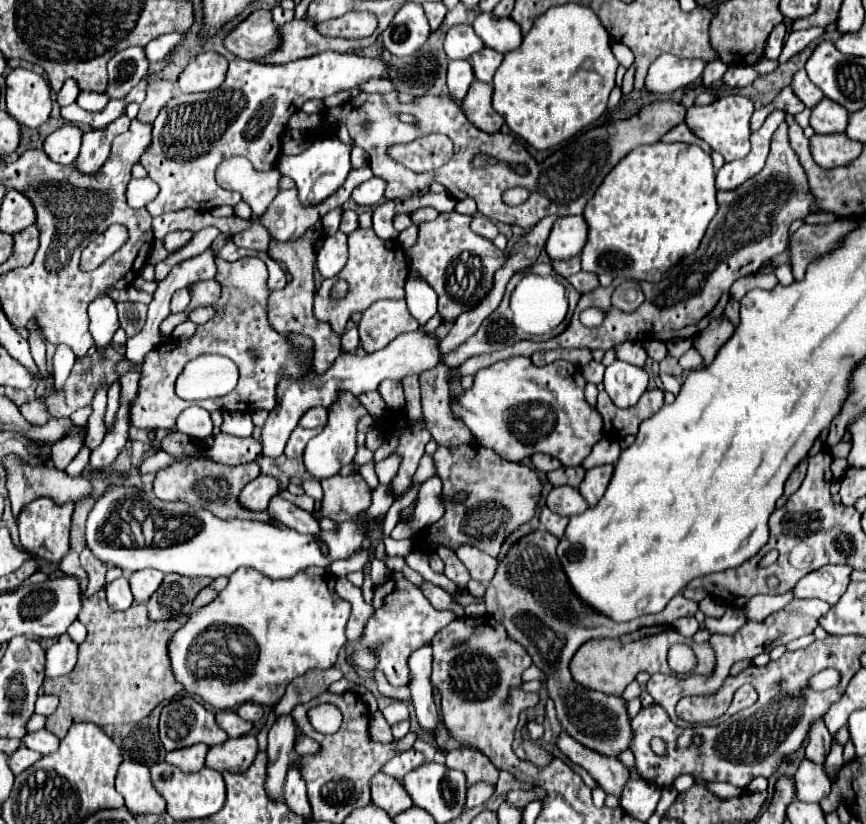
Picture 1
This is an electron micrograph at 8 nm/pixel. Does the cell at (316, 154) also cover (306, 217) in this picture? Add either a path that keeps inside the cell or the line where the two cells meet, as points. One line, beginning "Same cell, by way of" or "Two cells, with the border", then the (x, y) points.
Two cells, with the border (294, 186), (297, 188), (299, 201), (305, 207), (317, 206), (324, 202), (324, 200), (327, 200), (332, 194), (335, 194), (344, 185), (353, 169)

